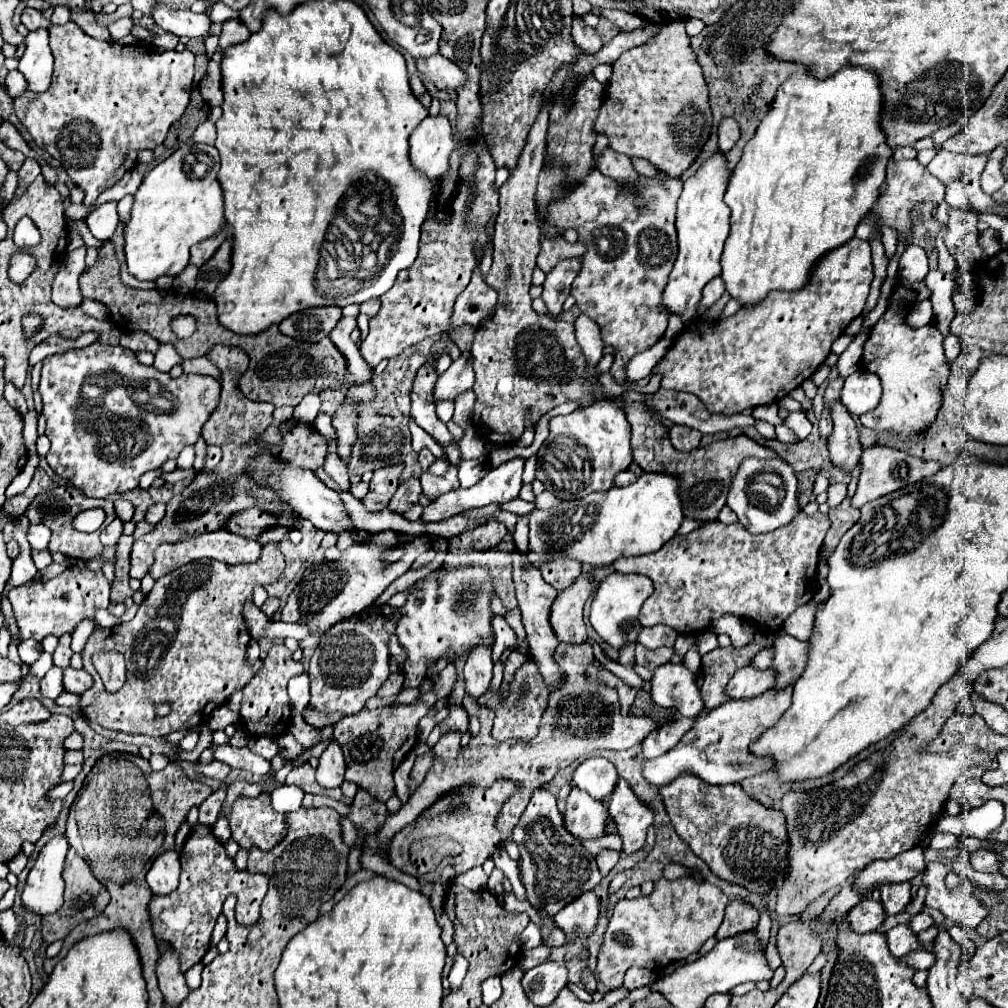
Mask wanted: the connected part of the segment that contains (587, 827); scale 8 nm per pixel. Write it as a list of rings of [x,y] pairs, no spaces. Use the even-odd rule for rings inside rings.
[[[574,786],[566,798],[564,826],[582,842],[588,838],[602,838],[608,826],[608,808],[604,802],[594,800]]]

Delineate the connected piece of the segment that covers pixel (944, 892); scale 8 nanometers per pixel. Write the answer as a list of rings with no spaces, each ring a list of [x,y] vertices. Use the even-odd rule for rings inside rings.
[[[932,862],[926,868],[922,878],[922,884],[926,886],[924,904],[940,910],[954,924],[976,928],[988,916],[988,908],[970,896],[972,884],[968,884],[966,878],[962,878],[962,886],[958,890],[952,892],[946,888],[944,878],[952,870],[958,872],[954,862]]]

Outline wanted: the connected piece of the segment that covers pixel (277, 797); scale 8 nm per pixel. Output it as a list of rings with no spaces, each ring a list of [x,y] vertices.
[[[280,786],[272,792],[272,806],[274,810],[278,812],[292,812],[292,810],[298,810],[300,804],[302,804],[302,796],[304,796],[304,790],[298,788],[298,786]]]

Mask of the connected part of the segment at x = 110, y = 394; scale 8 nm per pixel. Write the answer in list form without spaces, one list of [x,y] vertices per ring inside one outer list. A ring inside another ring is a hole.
[[[96,342],[84,350],[72,350],[44,360],[42,378],[42,414],[46,416],[46,436],[52,442],[46,460],[50,468],[66,478],[72,486],[82,490],[92,498],[108,498],[112,494],[124,494],[138,486],[138,480],[144,472],[162,468],[170,458],[178,458],[184,446],[196,444],[200,430],[210,414],[220,402],[220,382],[210,376],[186,376],[172,380],[168,374],[158,372],[154,366],[144,366],[136,360],[134,352],[112,346],[106,342]],[[152,382],[158,382],[158,390],[152,388]],[[86,386],[98,386],[98,398],[84,392]],[[146,388],[148,400],[140,402],[134,398],[134,392]],[[102,400],[102,408],[96,408],[96,402]]]

